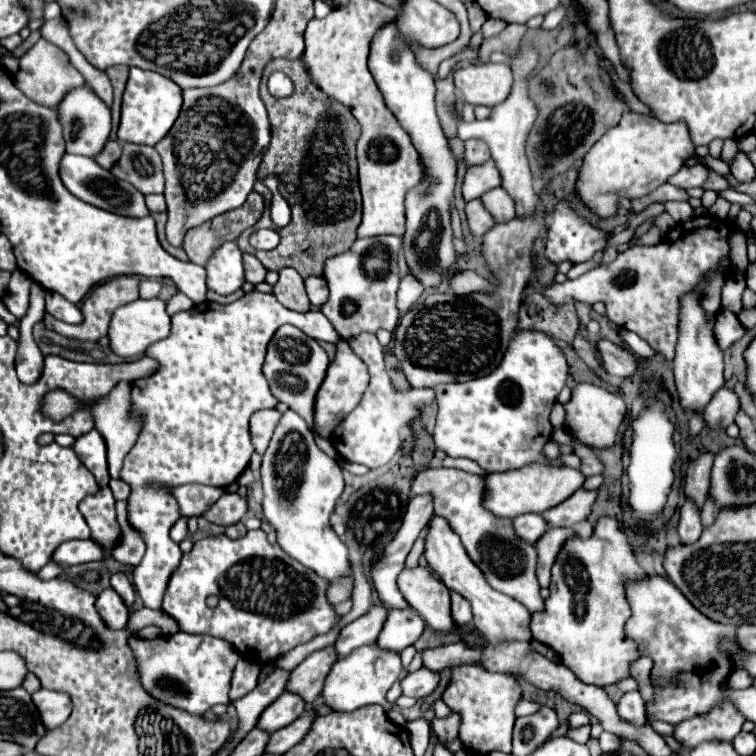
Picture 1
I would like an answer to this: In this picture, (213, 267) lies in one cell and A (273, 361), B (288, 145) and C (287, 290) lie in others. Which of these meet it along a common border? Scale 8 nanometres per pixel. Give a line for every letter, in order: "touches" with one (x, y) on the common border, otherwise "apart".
A: apart
B: touches (238, 246)
C: apart

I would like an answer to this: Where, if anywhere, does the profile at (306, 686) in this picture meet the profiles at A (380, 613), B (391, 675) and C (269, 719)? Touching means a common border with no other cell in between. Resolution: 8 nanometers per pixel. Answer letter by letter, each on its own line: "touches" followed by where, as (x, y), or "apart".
A: touches (335, 650)
B: touches (327, 675)
C: touches (299, 695)

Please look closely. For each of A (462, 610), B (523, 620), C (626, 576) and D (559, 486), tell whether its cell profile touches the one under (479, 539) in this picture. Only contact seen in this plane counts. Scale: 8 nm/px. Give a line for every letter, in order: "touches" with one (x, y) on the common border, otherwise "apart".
A: apart
B: touches (479, 567)
C: touches (540, 611)
D: touches (488, 508)

